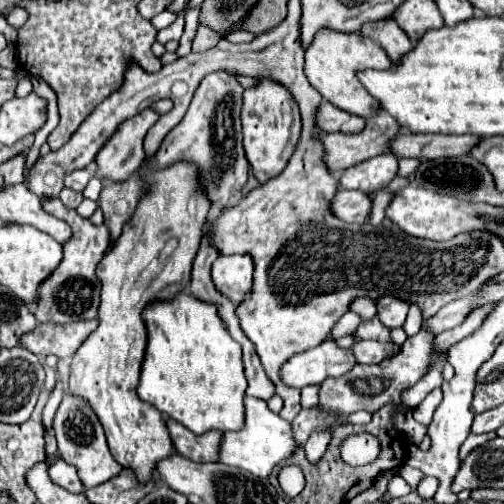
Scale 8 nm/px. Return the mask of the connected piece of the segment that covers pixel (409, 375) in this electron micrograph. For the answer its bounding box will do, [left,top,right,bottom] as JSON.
[317,330,433,444]

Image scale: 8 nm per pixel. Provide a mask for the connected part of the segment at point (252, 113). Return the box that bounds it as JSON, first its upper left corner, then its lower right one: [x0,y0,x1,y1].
[241,80,301,184]

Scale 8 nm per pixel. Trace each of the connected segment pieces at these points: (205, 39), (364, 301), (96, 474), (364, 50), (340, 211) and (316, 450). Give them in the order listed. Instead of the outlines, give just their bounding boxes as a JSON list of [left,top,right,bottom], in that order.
[[193,26,219,52],[349,296,375,318],[53,394,123,490],[305,32,391,118],[331,190,371,224],[305,428,331,462]]

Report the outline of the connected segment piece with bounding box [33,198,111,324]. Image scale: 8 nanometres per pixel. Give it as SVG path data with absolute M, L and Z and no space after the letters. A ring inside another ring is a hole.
M47 198L41 200L43 208L53 214L55 218L67 222L73 230L71 240L63 244L63 260L43 280L43 286L39 286L39 300L35 300L35 320L37 322L55 322L55 324L67 324L77 320L91 320L97 316L99 306L99 280L97 280L97 300L95 300L95 268L105 256L109 248L109 230L101 224L95 226L87 218L81 218L75 210L69 210L59 198Z

